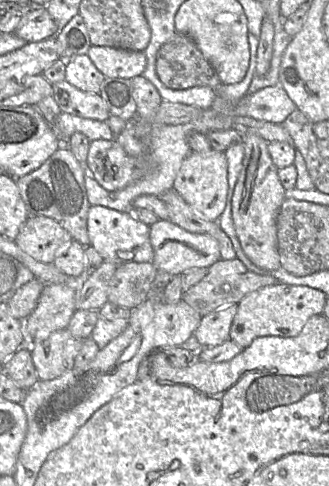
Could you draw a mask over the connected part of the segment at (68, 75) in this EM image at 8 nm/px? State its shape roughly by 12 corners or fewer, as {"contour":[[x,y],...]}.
{"contour":[[87,54],[65,61],[65,80],[99,94],[105,77]]}

